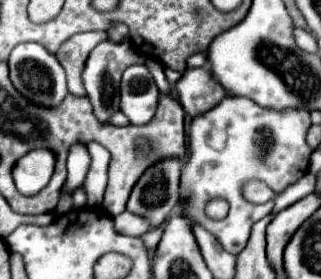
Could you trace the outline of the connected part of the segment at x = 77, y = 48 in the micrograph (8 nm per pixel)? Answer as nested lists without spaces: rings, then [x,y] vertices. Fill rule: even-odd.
[[[101,31],[101,33],[79,33],[79,35],[73,35],[71,39],[67,39],[61,45],[61,49],[57,51],[57,59],[63,65],[63,69],[67,71],[67,85],[69,85],[71,95],[85,95],[81,73],[85,69],[85,59],[89,57],[89,51],[99,41],[107,41],[105,31]]]

